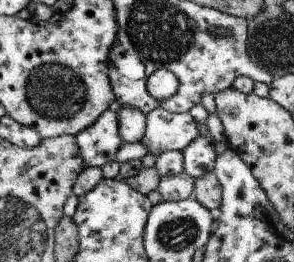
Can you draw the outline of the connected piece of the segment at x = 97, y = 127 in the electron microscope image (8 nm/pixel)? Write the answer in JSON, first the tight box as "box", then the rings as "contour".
{"box":[76,108,124,168],"contour":[[[107,108],[87,129],[79,132],[76,142],[85,167],[102,168],[116,159],[116,153],[124,141],[119,135],[117,112]]]}

